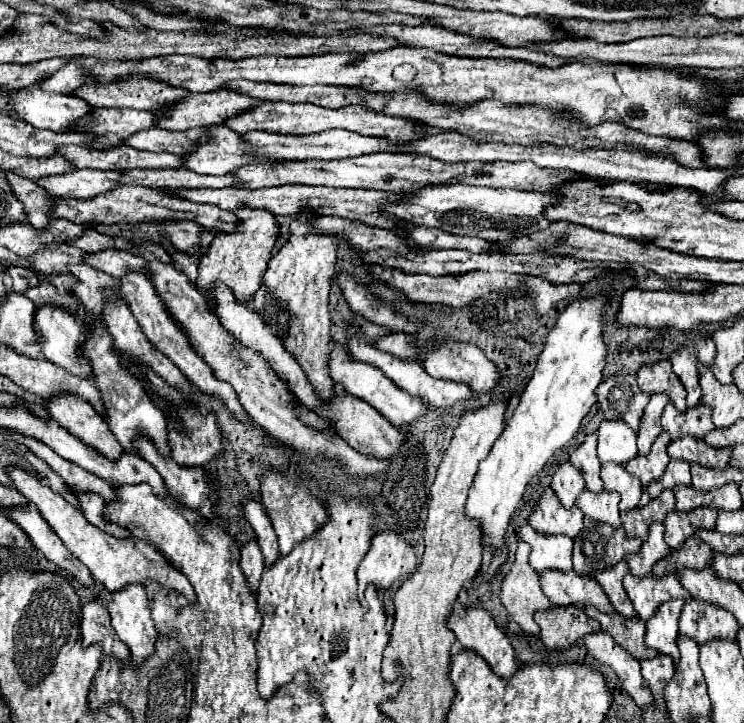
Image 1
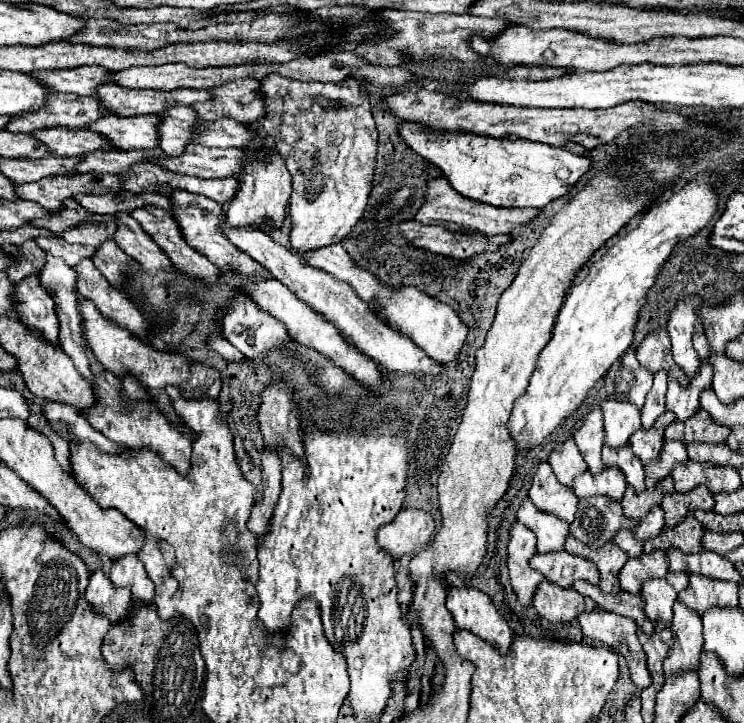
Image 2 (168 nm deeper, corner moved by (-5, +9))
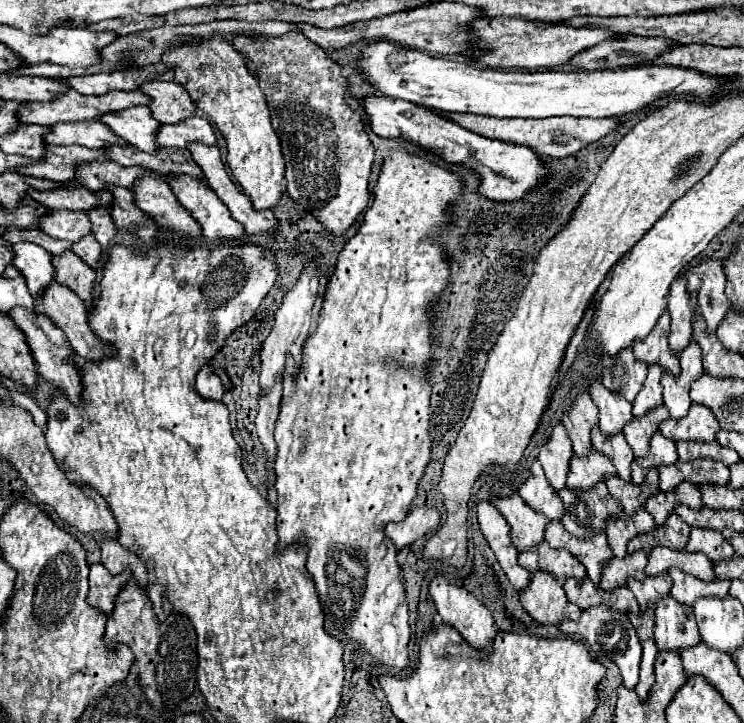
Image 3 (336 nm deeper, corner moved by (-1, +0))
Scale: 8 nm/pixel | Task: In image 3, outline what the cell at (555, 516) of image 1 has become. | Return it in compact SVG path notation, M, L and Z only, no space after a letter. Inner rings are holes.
M533 463L531 475L519 489L519 495L529 503L529 507L545 515L547 519L561 519L565 515L563 501L559 499L557 491L549 485L541 463Z

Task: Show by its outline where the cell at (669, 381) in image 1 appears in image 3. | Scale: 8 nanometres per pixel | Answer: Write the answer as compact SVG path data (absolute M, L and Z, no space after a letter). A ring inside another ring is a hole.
M663 313L657 319L653 331L645 339L637 339L633 343L633 353L635 359L647 365L661 365L673 377L679 377L679 359L667 345L667 331L669 331L669 315Z

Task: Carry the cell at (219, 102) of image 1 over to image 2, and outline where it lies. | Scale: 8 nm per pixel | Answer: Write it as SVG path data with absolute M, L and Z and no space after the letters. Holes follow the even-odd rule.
M105 82L99 90L95 90L95 98L99 98L107 110L115 110L115 116L139 116L161 114L169 106L177 104L193 106L195 102L207 102L211 98L211 90L131 90Z

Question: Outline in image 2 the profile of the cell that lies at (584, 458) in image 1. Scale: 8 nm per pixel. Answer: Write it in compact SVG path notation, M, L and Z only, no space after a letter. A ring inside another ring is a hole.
M595 406L593 412L589 412L589 416L583 420L581 428L575 430L573 434L589 470L593 474L599 474L605 466L601 460L601 446L605 440L605 432L603 432L603 414L601 408Z

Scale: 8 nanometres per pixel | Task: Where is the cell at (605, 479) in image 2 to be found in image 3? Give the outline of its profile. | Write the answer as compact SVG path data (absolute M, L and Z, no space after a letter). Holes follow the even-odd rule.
M591 451L587 459L577 459L573 455L567 475L567 487L571 491L591 491L607 475L615 475L615 467L605 455L599 455L597 451Z

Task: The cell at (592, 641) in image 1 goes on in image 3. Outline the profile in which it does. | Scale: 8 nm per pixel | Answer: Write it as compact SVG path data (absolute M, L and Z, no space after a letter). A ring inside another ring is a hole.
M591 607L581 613L581 619L577 621L563 621L559 629L569 637L579 637L581 643L591 649L595 657L605 655L609 657L621 671L623 685L627 689L635 689L639 683L639 661L641 661L641 643L637 639L637 633L633 625L629 623L625 613L617 613L609 607Z

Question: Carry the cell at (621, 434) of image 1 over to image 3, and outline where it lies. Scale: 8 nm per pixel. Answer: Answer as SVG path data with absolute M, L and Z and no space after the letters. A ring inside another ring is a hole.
M601 381L591 383L589 395L595 401L595 405L599 407L599 429L605 437L613 437L615 433L623 431L623 427L633 419L631 403L627 403L627 399L617 397L611 391L607 391L601 385Z

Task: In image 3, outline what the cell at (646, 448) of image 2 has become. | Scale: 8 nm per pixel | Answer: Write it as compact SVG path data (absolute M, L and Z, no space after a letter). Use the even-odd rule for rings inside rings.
M661 405L655 411L651 411L651 415L643 415L643 419L633 419L623 429L623 435L637 459L641 459L643 455L649 453L651 437L655 435L655 431L663 419L669 419L669 411Z

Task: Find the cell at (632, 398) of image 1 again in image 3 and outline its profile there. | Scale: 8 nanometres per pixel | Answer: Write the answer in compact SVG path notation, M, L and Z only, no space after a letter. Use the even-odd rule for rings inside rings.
M619 351L613 357L603 355L603 379L601 383L615 395L635 401L637 393L643 389L643 381L647 379L647 365L639 363L633 357L633 351Z

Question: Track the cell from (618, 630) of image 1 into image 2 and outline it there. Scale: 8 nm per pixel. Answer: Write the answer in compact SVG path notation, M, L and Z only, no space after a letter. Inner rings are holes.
M573 582L573 588L583 594L583 596L589 596L599 608L603 610L609 610L609 612L619 612L623 616L629 616L637 622L637 626L645 632L645 634L651 634L655 628L653 624L649 622L649 618L645 616L645 610L643 610L643 598L637 596L637 594L629 594L629 592L619 592L619 594L605 594L599 590L599 586L595 584L589 584L589 582Z

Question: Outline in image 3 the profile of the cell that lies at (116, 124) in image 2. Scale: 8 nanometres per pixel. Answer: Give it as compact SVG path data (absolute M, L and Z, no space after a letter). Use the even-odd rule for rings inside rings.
M101 121L95 123L61 123L47 135L49 145L81 145L87 149L103 149L111 145L127 147L129 143L115 135L111 127Z

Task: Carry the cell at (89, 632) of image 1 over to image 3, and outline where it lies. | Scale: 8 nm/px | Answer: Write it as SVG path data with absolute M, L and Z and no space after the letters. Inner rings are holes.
M101 563L91 565L87 603L109 615L115 607L115 599L119 591L127 585L129 579L131 579L131 571L123 571L123 575L113 577Z

